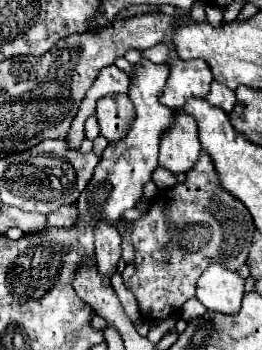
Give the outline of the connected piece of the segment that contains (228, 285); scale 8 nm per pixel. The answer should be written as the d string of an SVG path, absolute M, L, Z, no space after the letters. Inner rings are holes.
M212 264L198 280L198 300L222 314L236 314L244 296L244 280L226 266Z

